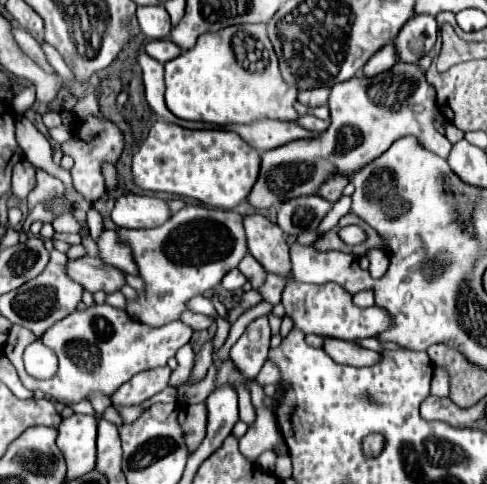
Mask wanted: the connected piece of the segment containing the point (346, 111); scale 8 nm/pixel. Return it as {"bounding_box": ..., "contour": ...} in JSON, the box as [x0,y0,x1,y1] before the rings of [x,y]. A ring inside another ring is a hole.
{"bounding_box":[248,61,452,209],"contour":[[[398,61],[390,71],[380,73],[376,77],[356,75],[350,81],[336,83],[330,89],[330,119],[332,119],[332,123],[326,129],[326,133],[320,133],[312,141],[310,139],[298,139],[298,141],[290,141],[282,147],[264,151],[262,163],[260,163],[260,175],[258,175],[258,181],[248,195],[248,203],[256,209],[270,209],[270,207],[278,207],[278,205],[282,205],[282,203],[286,203],[294,197],[310,195],[310,193],[314,193],[314,189],[318,189],[318,185],[326,179],[326,175],[332,173],[330,171],[332,167],[338,169],[344,175],[350,175],[354,169],[360,169],[366,163],[370,163],[372,159],[380,157],[386,151],[386,145],[392,145],[396,139],[406,137],[406,135],[418,137],[420,143],[426,149],[430,149],[432,153],[446,159],[450,155],[452,143],[442,133],[438,133],[438,129],[434,127],[436,113],[438,113],[436,91],[426,81],[424,71],[416,63]]]}

